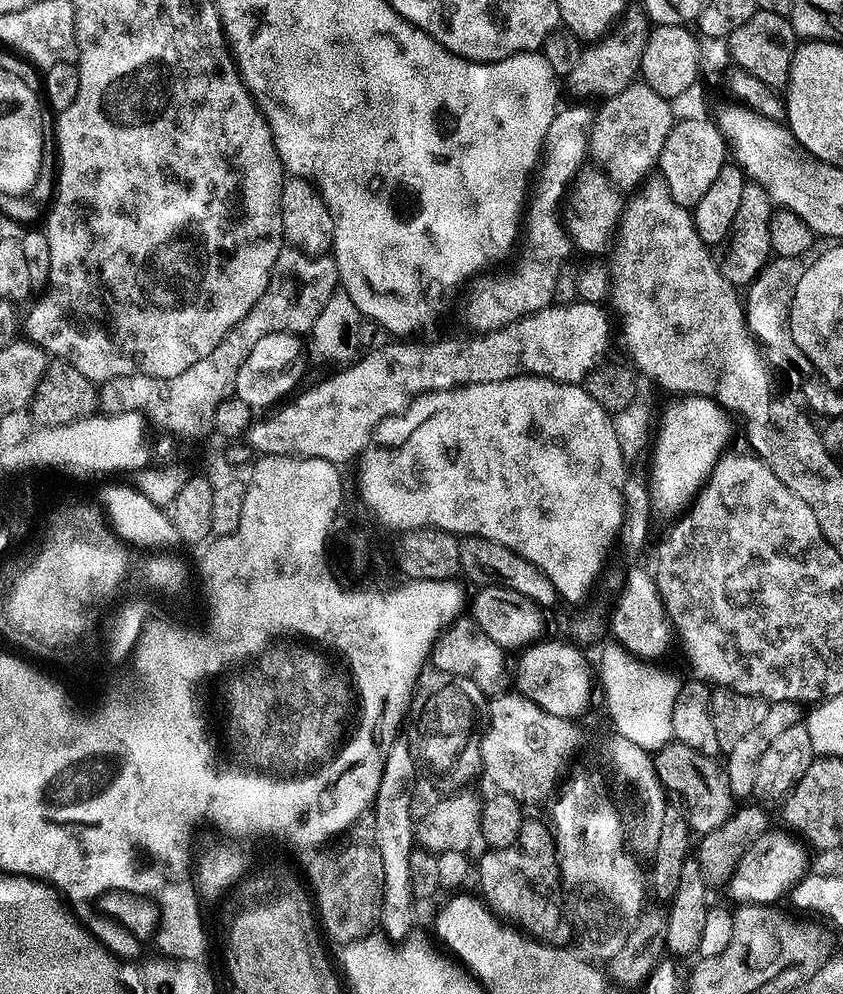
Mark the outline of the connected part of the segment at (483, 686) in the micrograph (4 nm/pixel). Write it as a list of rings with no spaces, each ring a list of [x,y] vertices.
[[[457,618],[455,622],[448,628],[444,629],[440,634],[439,640],[432,648],[430,657],[431,667],[436,667],[435,670],[440,674],[451,674],[453,676],[465,676],[470,678],[478,686],[478,690],[482,690],[485,696],[495,698],[503,696],[510,688],[510,660],[508,664],[509,653],[502,646],[498,646],[498,642],[494,642],[494,638],[489,638],[475,620],[471,618]]]

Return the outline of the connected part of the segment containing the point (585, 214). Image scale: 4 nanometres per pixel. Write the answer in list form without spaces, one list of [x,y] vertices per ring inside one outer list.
[[[585,166],[576,173],[574,187],[567,193],[568,209],[563,209],[562,223],[568,230],[568,235],[575,247],[589,252],[589,257],[600,258],[609,251],[614,244],[614,233],[617,231],[620,217],[623,216],[626,200],[621,189],[612,183],[612,179],[599,167]]]

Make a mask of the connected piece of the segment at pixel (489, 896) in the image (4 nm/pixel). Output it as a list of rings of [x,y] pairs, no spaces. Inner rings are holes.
[[[525,819],[522,830],[511,848],[494,848],[485,851],[485,856],[478,860],[478,880],[483,899],[497,916],[511,922],[527,935],[542,940],[546,944],[564,946],[573,938],[574,928],[566,915],[566,900],[562,895],[560,878],[560,859],[556,857],[556,838],[551,827],[548,828],[540,820]]]

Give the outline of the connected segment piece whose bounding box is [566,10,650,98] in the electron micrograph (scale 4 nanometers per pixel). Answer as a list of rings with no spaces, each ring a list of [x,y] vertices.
[[[625,11],[622,23],[607,39],[595,46],[585,47],[582,62],[566,78],[566,88],[568,84],[569,90],[576,95],[573,97],[600,96],[599,98],[607,98],[626,90],[626,86],[630,86],[637,79],[644,43],[648,41],[650,21],[643,11],[632,11]]]

